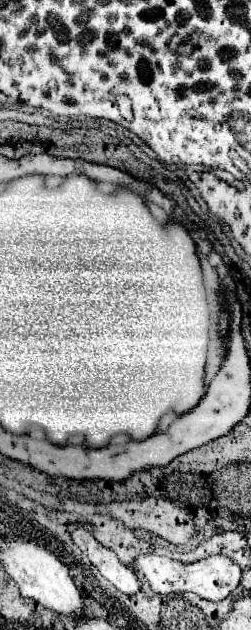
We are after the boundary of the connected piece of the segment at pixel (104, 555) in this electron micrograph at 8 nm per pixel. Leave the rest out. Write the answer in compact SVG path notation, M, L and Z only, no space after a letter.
M75 529L71 533L71 539L75 545L89 557L89 561L99 569L99 573L121 593L133 597L141 589L141 581L137 579L135 571L125 567L115 553L111 553L107 547L103 547L87 529Z

